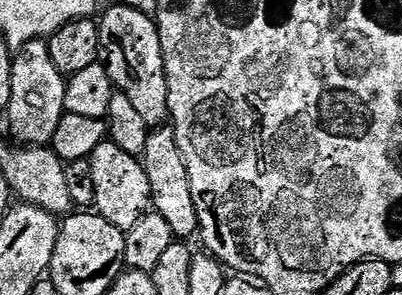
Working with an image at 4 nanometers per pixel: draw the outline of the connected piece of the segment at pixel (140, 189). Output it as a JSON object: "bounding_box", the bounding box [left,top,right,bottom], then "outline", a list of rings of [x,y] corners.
{"bounding_box":[90,141,153,233],"outline":[[[111,141],[98,145],[98,149],[94,149],[90,158],[94,169],[95,210],[106,221],[110,221],[110,225],[114,225],[120,231],[127,233],[134,225],[138,225],[138,221],[142,221],[144,215],[153,210],[150,177],[146,177],[144,164],[137,156],[126,153],[126,149],[122,149],[117,143]]]}

